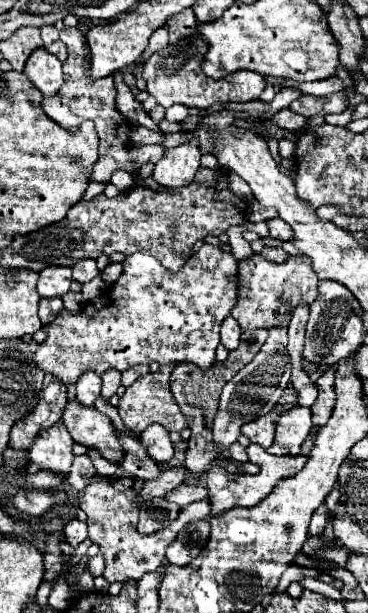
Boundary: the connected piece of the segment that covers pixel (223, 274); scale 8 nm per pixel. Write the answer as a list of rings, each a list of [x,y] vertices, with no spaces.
[[[202,244],[202,248],[188,258],[184,270],[170,272],[166,270],[154,256],[136,252],[124,258],[124,272],[114,282],[106,294],[96,298],[96,302],[88,302],[82,312],[70,314],[62,310],[62,314],[50,324],[44,326],[46,340],[34,354],[34,362],[46,374],[52,374],[66,386],[76,384],[78,378],[92,370],[96,374],[104,374],[106,370],[128,370],[134,364],[180,364],[192,362],[200,368],[210,368],[216,362],[216,346],[220,344],[220,326],[226,316],[230,316],[236,302],[236,288],[230,282],[230,274],[236,274],[236,260],[230,252],[222,252],[218,246]]]

